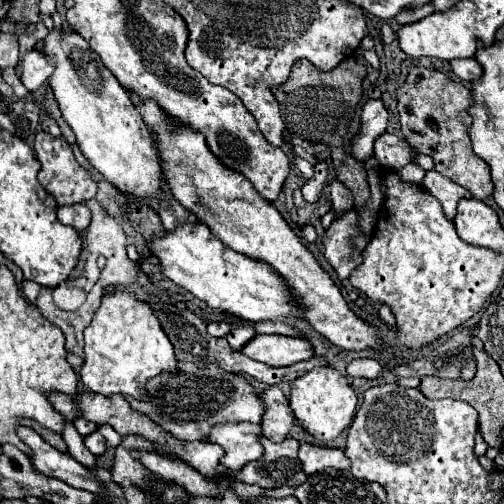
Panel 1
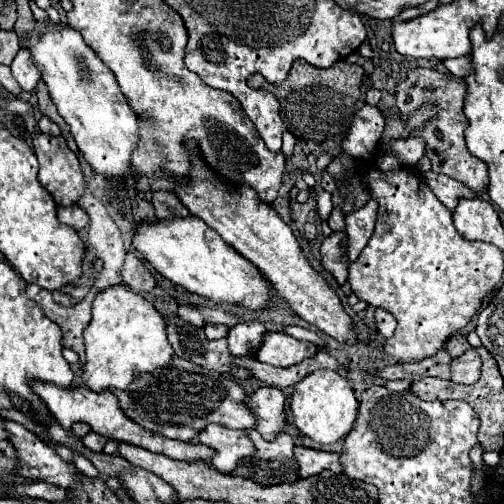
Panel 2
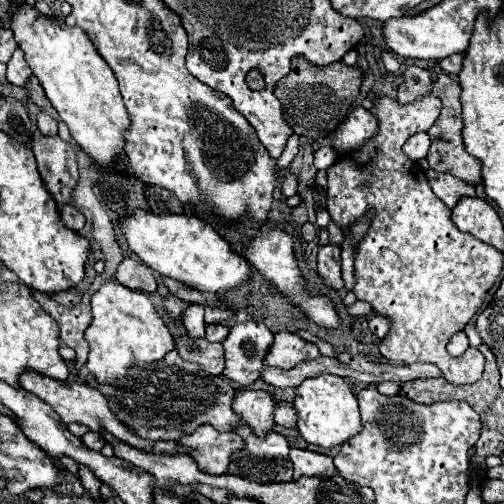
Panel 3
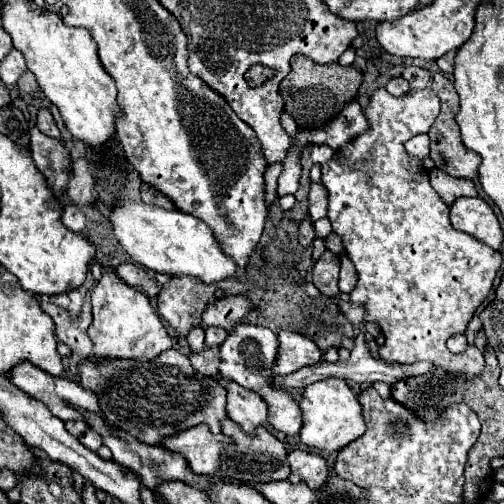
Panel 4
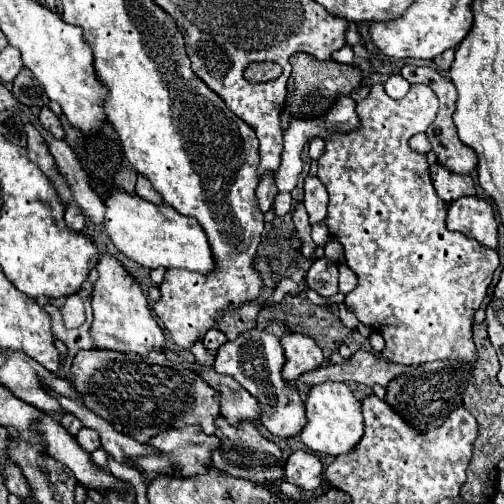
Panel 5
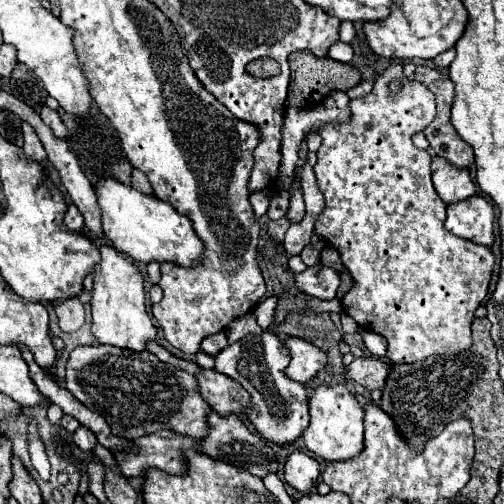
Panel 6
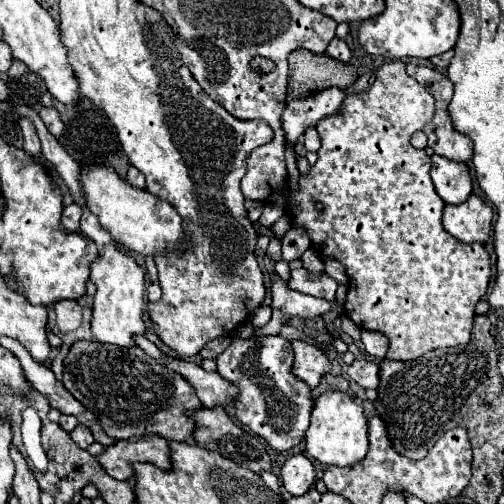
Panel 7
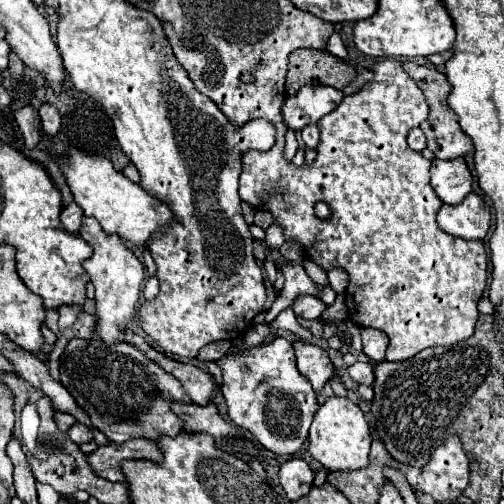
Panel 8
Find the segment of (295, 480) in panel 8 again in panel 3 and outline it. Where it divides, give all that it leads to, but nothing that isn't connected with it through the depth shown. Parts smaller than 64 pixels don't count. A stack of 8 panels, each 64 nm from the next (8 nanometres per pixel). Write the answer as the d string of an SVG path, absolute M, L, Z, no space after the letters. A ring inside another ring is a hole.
M292 448L290 450L290 460L294 464L294 480L302 476L316 476L316 478L328 478L336 472L336 466L330 456L310 452L310 450L300 450Z

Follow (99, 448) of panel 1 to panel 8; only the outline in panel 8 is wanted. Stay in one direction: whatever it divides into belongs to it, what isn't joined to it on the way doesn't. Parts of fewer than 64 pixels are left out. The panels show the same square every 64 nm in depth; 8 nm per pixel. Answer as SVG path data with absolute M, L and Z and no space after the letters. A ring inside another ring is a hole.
M76 422L76 424L72 424L70 428L68 428L68 436L76 442L76 444L84 444L84 442L90 442L94 436L92 436L92 430L88 428L88 426L84 426L84 424L80 424L80 422Z

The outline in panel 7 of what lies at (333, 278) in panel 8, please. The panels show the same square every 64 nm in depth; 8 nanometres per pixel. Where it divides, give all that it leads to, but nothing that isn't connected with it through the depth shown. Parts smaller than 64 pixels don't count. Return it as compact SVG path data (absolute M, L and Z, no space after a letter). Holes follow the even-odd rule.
M324 260L324 270L326 270L326 274L330 274L338 284L348 284L348 276L346 276L346 270L344 270L344 266L340 264L340 262L336 262L336 260Z

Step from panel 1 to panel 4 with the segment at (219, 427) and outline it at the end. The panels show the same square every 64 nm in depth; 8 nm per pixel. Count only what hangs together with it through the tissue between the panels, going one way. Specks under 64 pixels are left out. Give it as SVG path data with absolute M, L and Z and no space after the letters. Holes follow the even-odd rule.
M198 424L196 428L188 428L188 432L178 432L176 436L168 436L168 440L160 440L160 446L182 454L190 470L202 476L216 474L220 468L220 452L228 444L228 436L212 434L206 424Z

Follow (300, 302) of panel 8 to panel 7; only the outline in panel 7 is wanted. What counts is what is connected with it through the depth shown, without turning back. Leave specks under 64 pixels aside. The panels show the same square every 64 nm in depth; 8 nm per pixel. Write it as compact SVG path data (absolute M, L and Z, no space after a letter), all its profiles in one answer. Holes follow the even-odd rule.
M276 278L276 282L272 282L272 318L266 326L262 328L254 328L252 336L270 336L270 334L278 334L284 322L284 316L302 316L302 318L316 318L322 316L324 312L332 310L336 306L336 302L328 302L322 298L314 298L314 296L306 296L300 292L290 290L282 280Z

